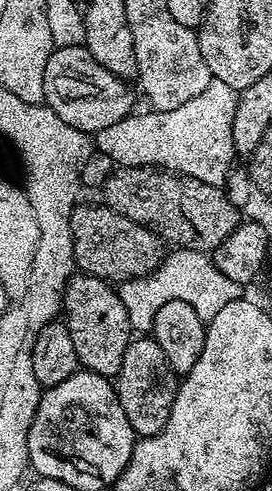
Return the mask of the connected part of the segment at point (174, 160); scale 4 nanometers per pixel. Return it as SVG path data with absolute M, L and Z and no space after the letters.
M212 81L209 85L205 85L205 89L201 89L201 93L197 93L197 97L192 97L191 100L185 101L185 105L181 105L178 109L172 111L157 111L154 109L147 109L144 115L137 115L138 113L131 113L126 119L117 121L116 124L109 125L108 128L96 131L93 135L93 143L98 150L109 153L109 157L114 163L120 167L161 167L164 171L174 171L181 175L188 175L197 181L205 181L205 185L213 185L214 187L223 187L227 180L227 175L233 170L231 162L237 159L237 152L233 141L233 119L234 109L237 93L229 85L224 83L217 83Z

